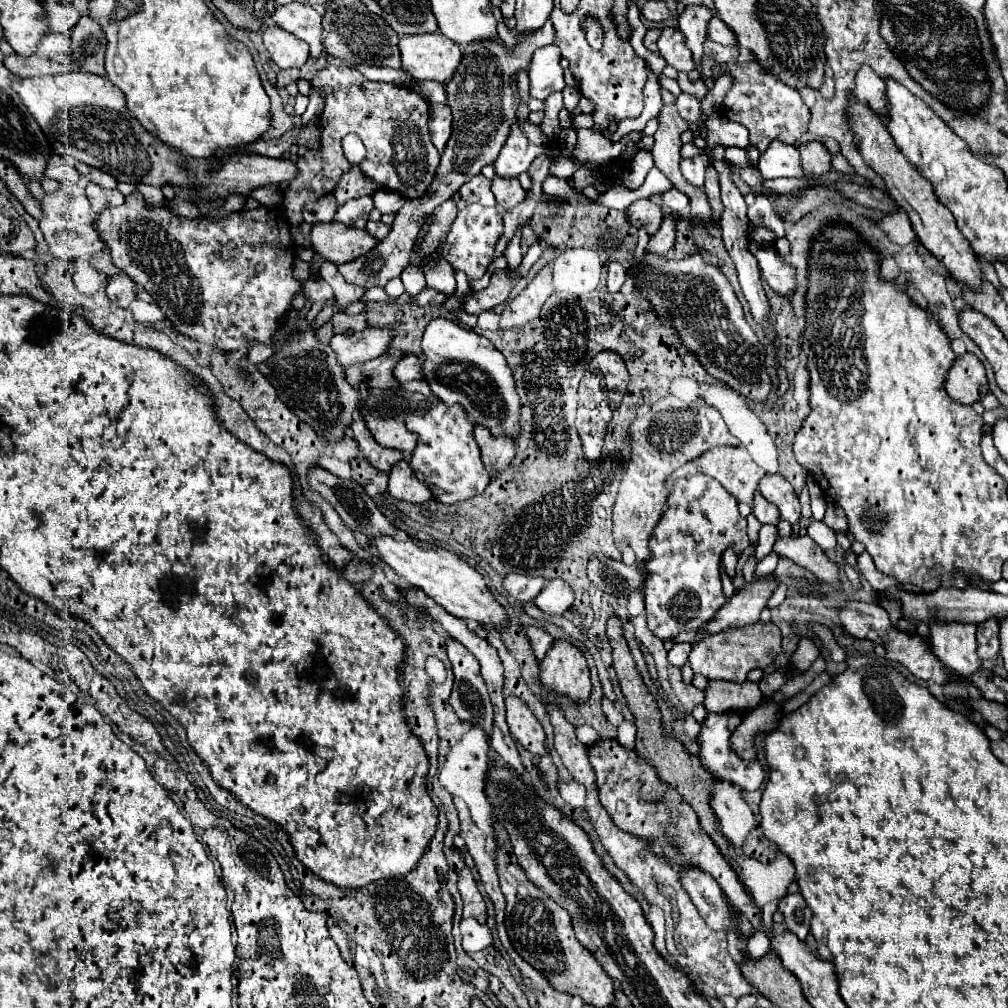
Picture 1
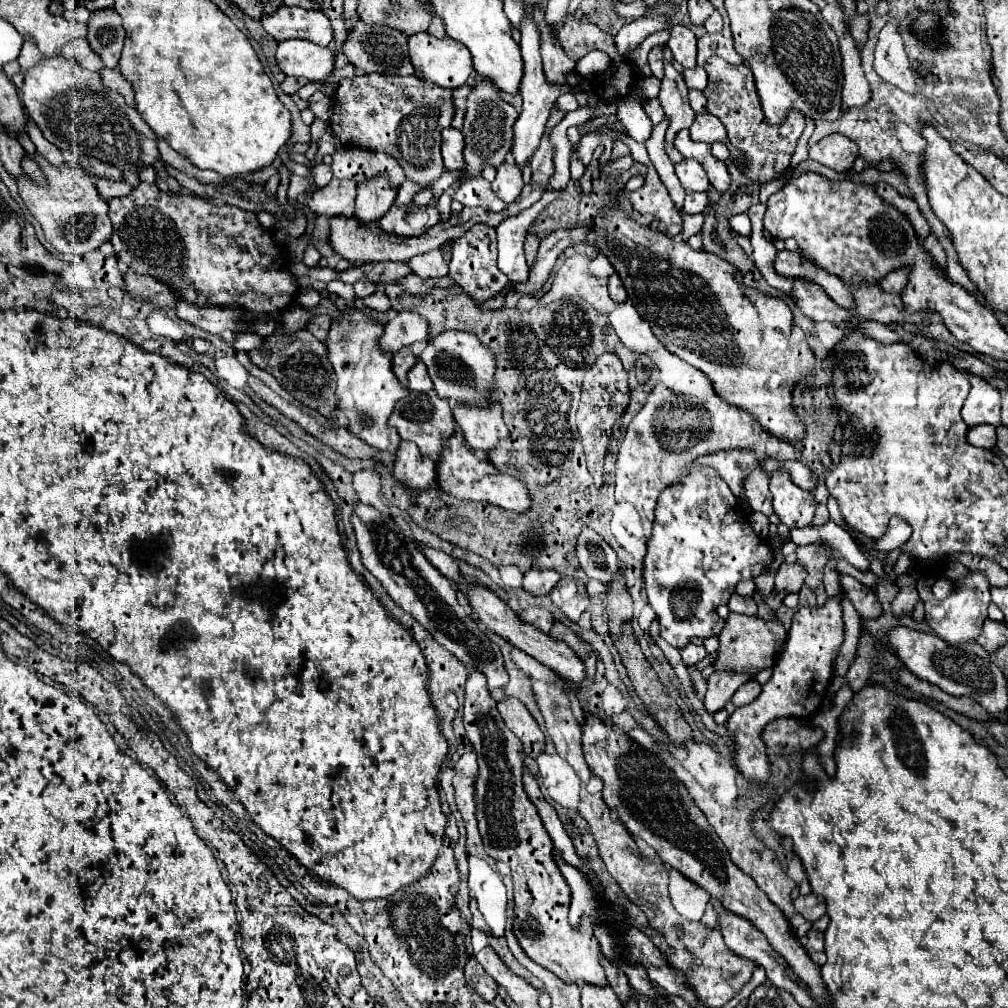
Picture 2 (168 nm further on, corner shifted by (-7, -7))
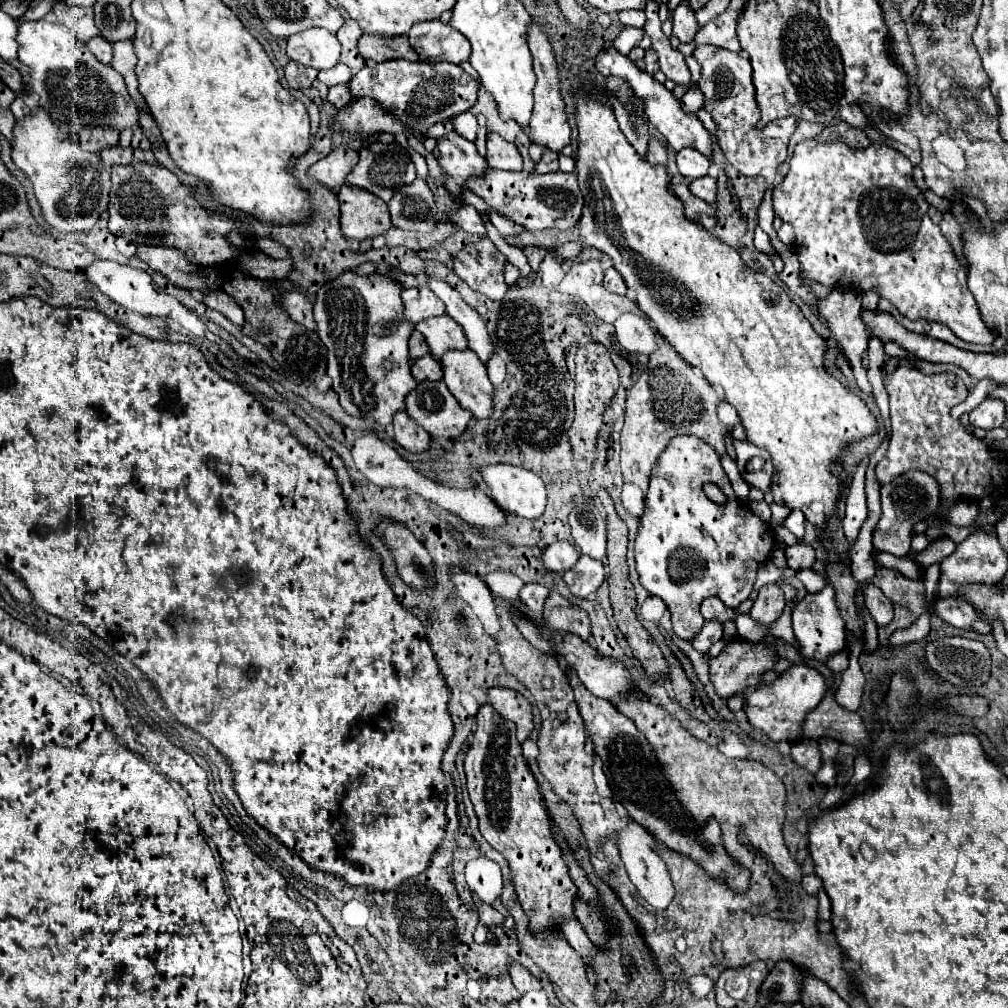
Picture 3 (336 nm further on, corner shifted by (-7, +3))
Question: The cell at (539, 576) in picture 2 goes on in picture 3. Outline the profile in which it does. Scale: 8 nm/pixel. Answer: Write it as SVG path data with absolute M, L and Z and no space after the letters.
M565 541L553 543L543 551L543 565L547 571L553 571L553 573L571 569L577 563L577 559L579 559L579 551Z

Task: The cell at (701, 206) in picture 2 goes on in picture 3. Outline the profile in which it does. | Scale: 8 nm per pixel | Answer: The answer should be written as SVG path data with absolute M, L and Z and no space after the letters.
M711 177L695 179L695 181L689 183L689 189L691 189L699 199L703 199L705 203L715 203L715 193L717 193L717 183L715 183L715 179L711 179Z

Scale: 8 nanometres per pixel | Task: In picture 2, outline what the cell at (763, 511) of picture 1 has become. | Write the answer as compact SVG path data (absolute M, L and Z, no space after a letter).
M757 467L743 479L743 491L747 497L747 503L753 511L761 511L765 515L773 513L771 505L771 491L769 491L769 475Z

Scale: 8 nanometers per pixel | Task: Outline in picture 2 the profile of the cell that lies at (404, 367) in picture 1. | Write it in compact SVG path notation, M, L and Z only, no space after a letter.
M421 361L415 363L415 367L409 373L409 391L419 391L419 393L427 393L433 389L433 381L427 375L427 369Z

